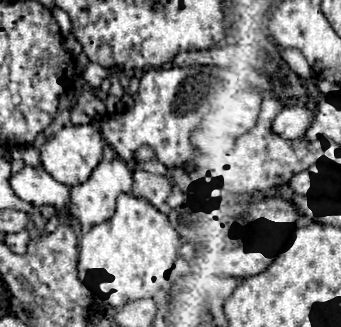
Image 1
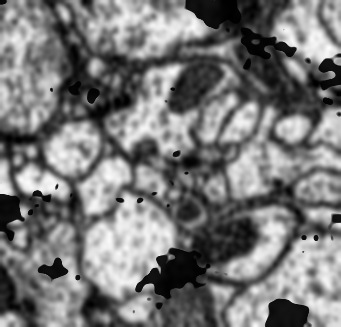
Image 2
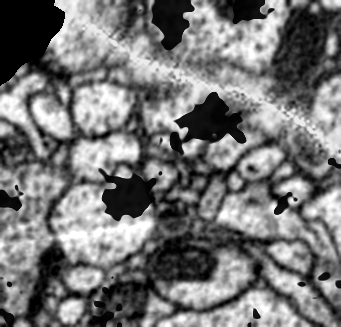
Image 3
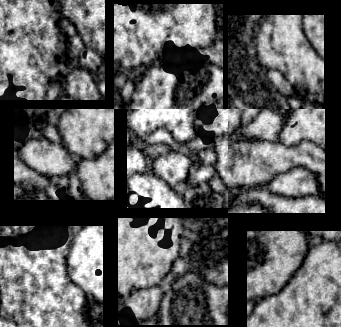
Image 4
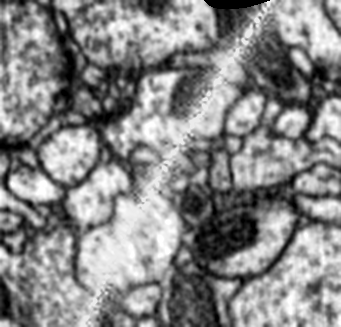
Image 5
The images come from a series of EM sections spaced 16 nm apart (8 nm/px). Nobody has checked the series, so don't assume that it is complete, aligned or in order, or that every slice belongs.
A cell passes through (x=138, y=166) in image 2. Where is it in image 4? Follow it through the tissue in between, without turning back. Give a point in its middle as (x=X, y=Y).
(x=174, y=168)

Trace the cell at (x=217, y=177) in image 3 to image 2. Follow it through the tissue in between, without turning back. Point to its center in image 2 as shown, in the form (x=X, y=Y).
(x=216, y=190)

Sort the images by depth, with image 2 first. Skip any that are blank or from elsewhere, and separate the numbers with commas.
2, 1, 5, 3, 4

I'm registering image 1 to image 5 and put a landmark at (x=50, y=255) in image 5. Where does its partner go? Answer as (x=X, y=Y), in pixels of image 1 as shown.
(x=53, y=255)

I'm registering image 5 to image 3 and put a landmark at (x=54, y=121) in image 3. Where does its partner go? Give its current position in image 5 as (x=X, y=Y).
(x=35, y=187)

